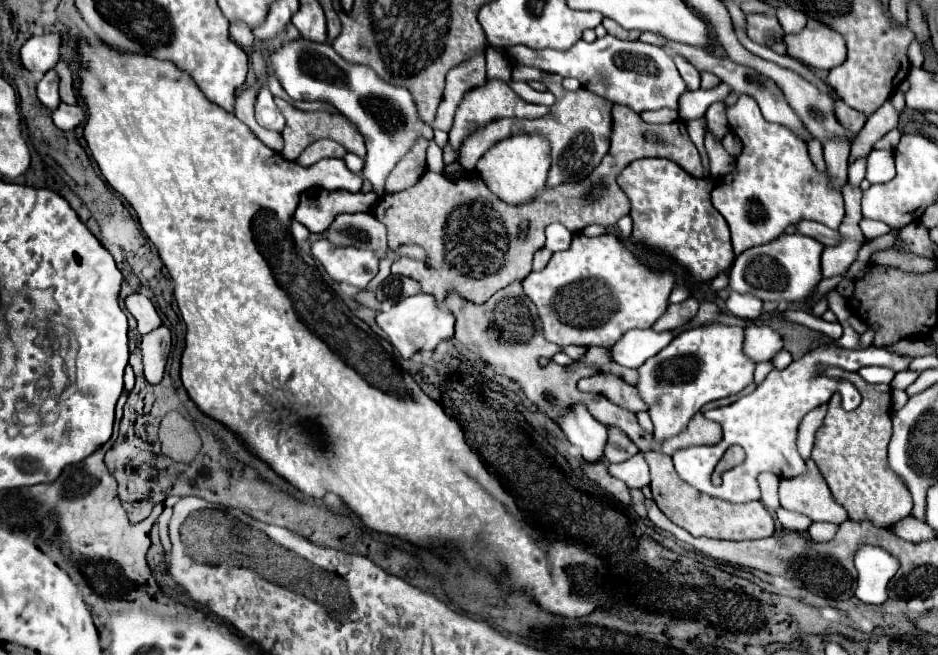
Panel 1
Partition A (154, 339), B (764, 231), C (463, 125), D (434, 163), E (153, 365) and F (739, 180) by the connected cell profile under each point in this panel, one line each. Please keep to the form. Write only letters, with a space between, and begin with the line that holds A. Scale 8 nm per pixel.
A E
B F
C
D

